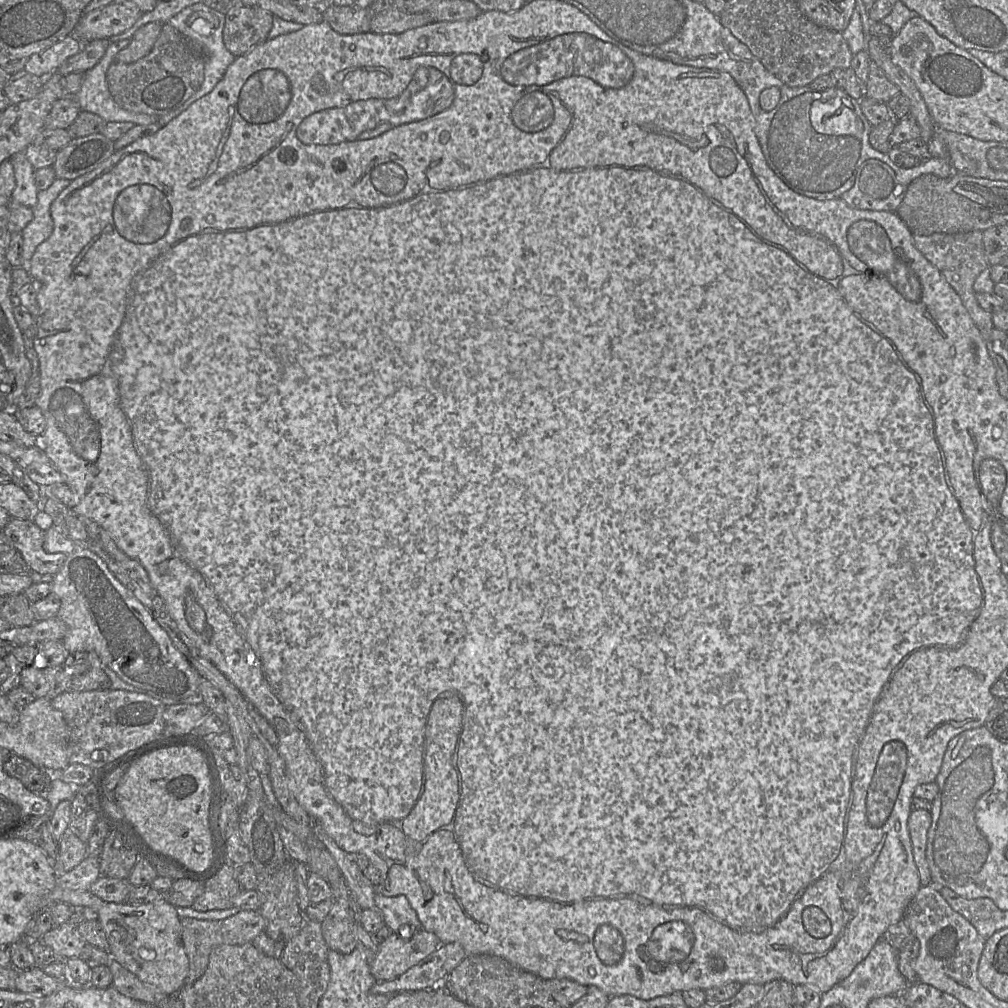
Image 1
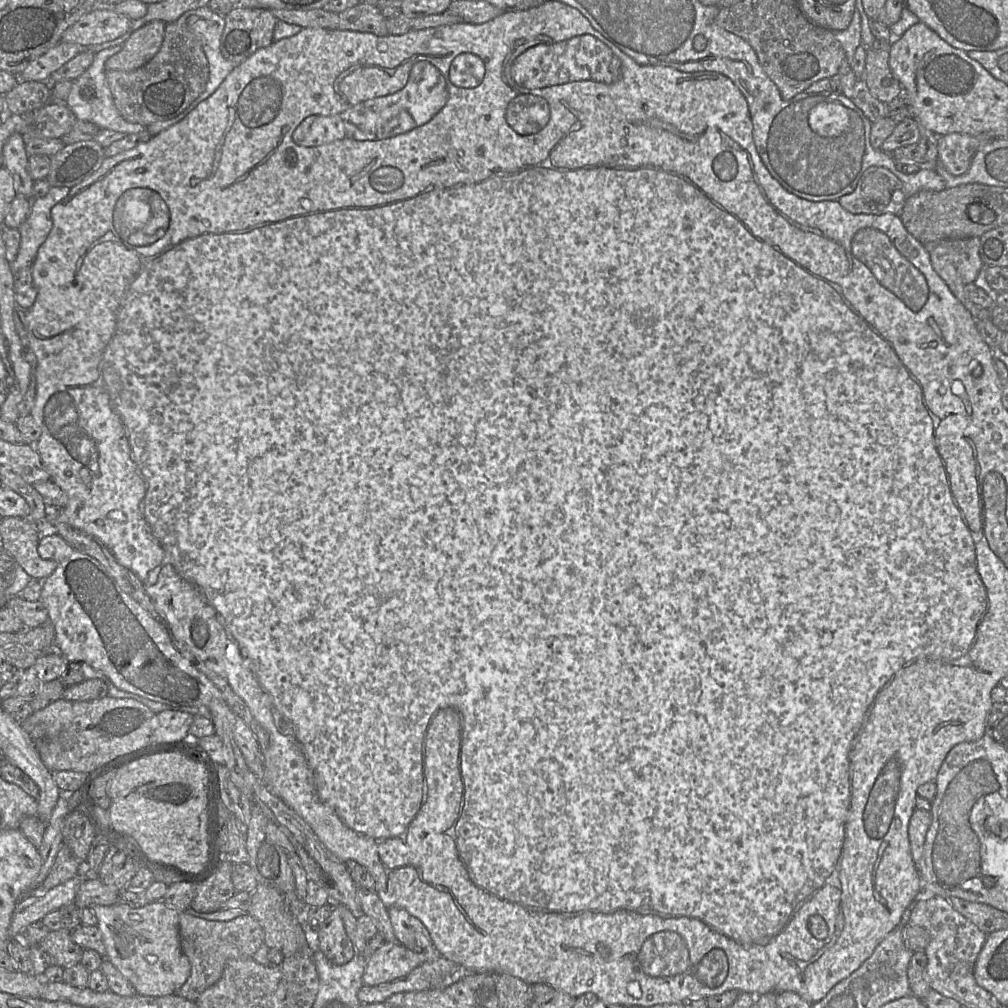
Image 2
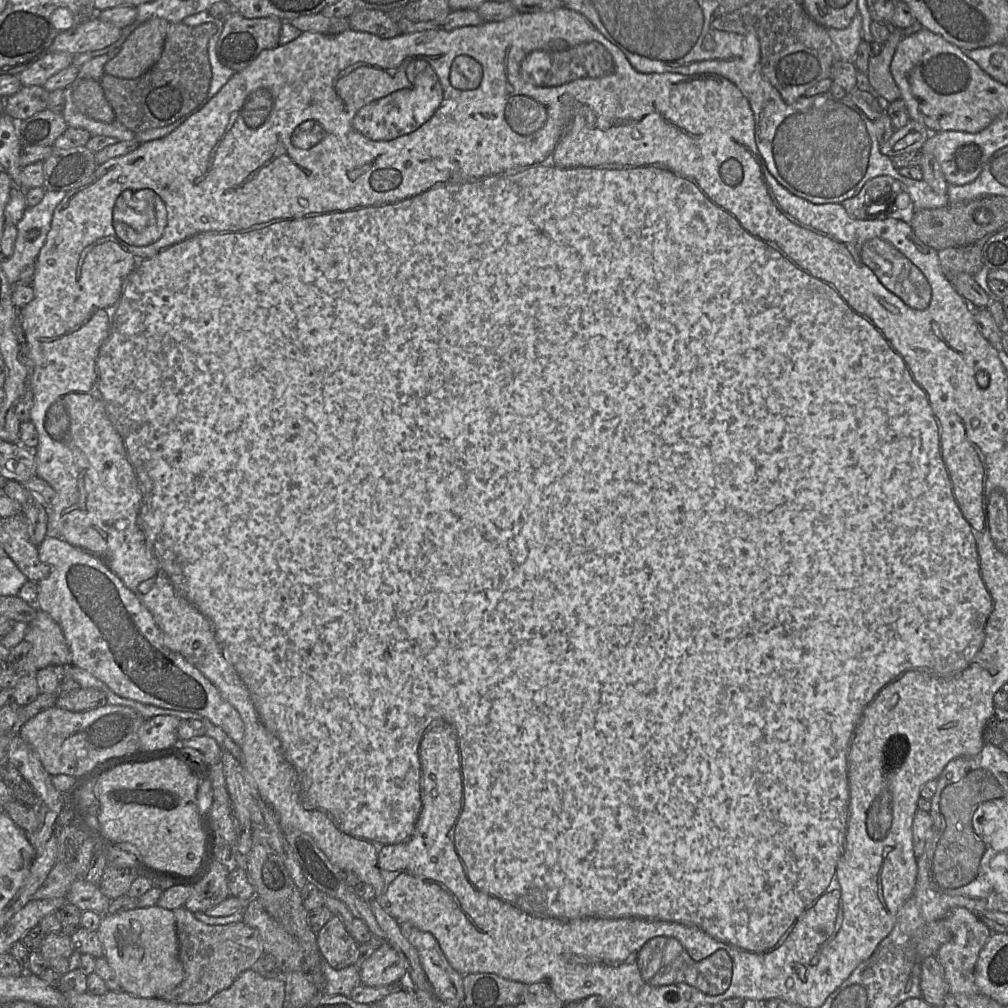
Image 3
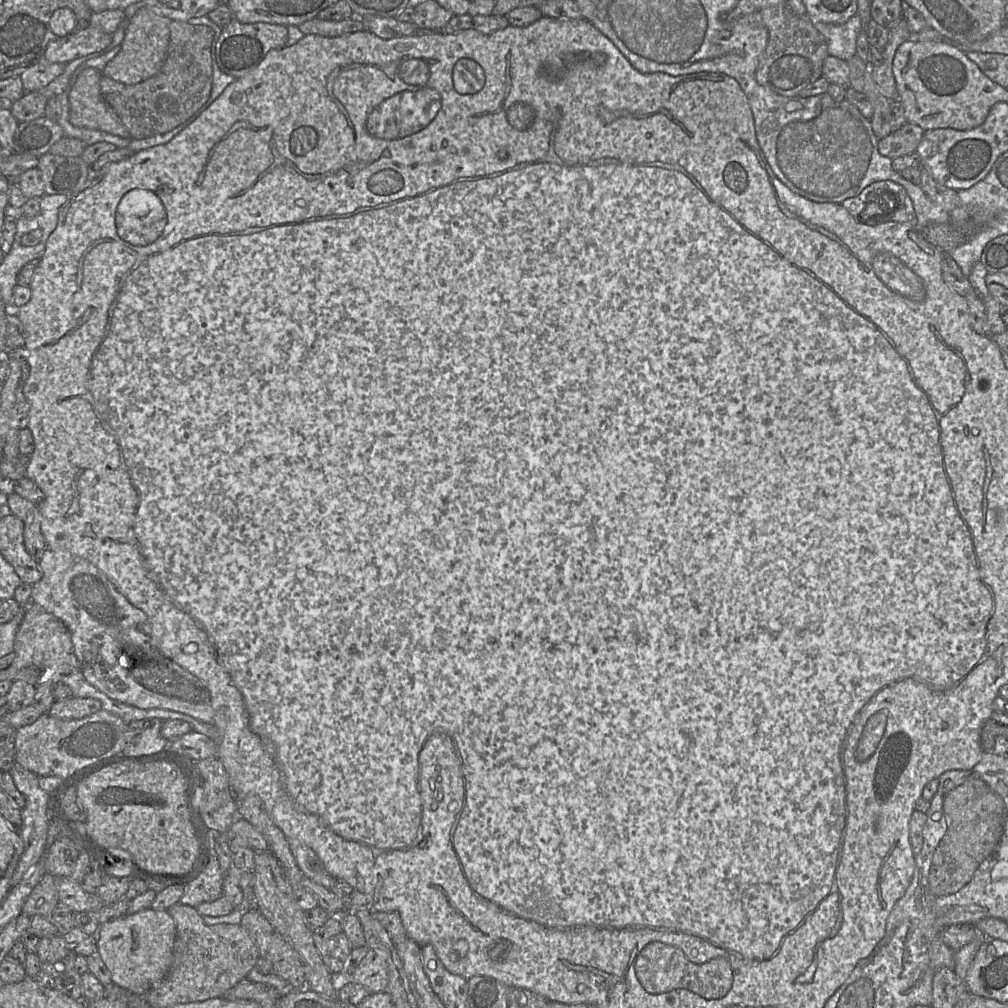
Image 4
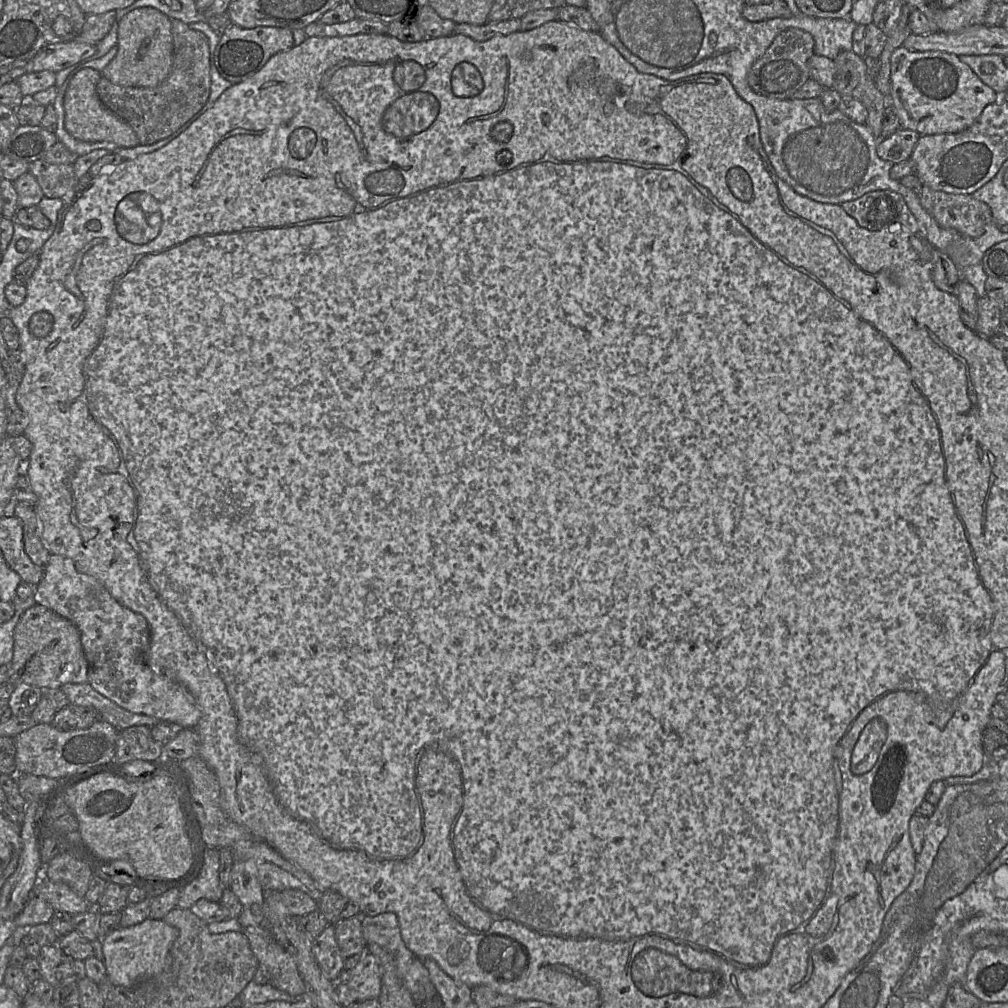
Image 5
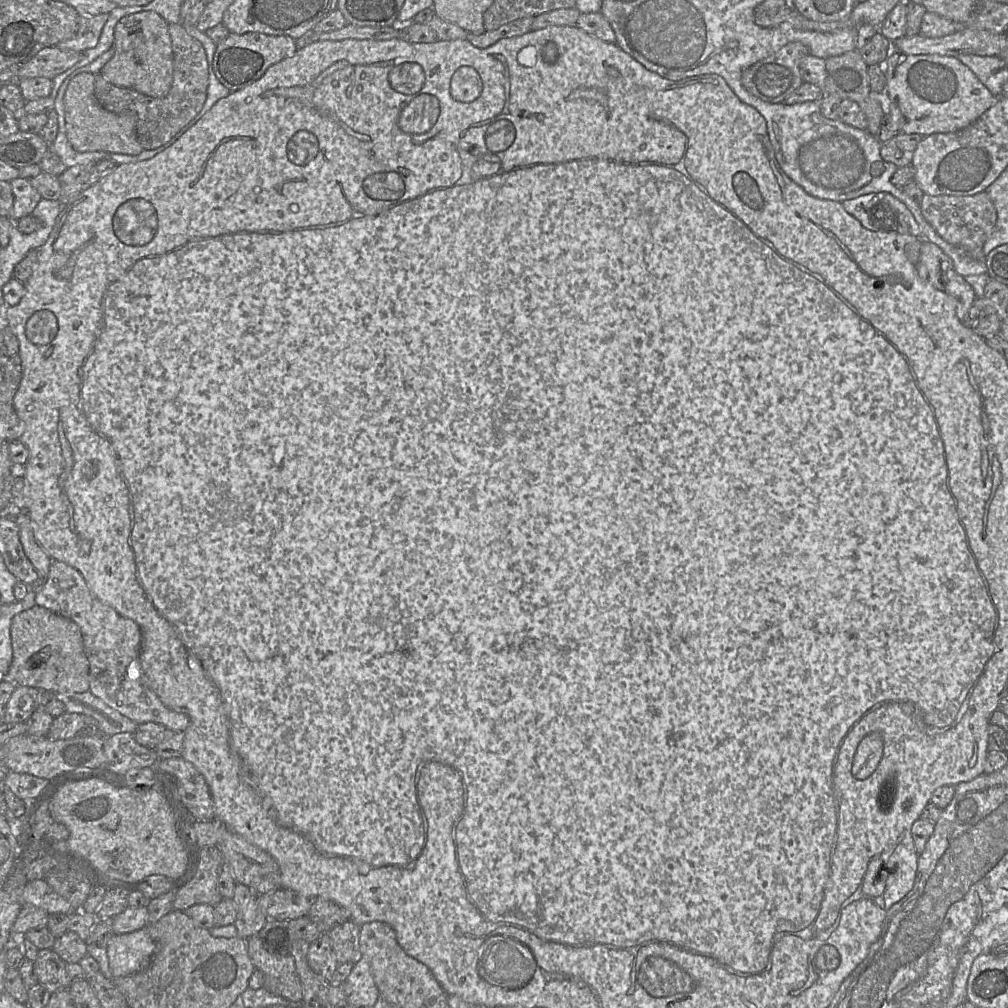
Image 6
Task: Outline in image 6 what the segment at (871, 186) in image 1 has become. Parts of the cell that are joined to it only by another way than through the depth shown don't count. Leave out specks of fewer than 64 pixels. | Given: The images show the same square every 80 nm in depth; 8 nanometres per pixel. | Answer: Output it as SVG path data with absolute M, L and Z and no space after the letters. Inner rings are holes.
M889 192L868 193L841 203L849 214L869 230L920 237L920 227L913 214Z

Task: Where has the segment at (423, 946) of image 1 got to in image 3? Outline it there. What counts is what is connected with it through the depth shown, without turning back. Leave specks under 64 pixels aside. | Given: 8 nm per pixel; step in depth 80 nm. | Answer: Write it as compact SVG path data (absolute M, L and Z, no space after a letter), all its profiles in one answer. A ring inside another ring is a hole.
M384 942L360 966L360 982L369 987L387 986L405 980L407 973L404 960L388 942Z

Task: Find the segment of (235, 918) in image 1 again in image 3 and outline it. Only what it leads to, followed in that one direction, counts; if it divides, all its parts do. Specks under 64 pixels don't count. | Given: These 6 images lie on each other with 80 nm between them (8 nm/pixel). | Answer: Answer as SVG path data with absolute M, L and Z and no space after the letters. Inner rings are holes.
M185 907L173 910L179 944L179 959L184 978L163 999L185 1004L208 1002L216 993L230 987L245 970L250 969L263 955L258 932L243 921L223 925L208 925L198 920Z

